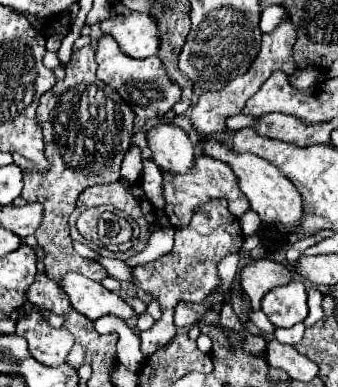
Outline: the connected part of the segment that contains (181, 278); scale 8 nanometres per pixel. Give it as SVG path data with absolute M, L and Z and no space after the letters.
M212 201L196 211L188 227L176 231L172 253L134 269L136 283L144 287L144 291L150 293L152 297L158 297L162 309L162 321L172 323L174 307L178 301L198 303L206 299L220 285L220 277L216 269L218 263L224 257L238 253L242 249L242 243L244 243L244 235L238 217L232 217L232 213L226 207L226 201Z

